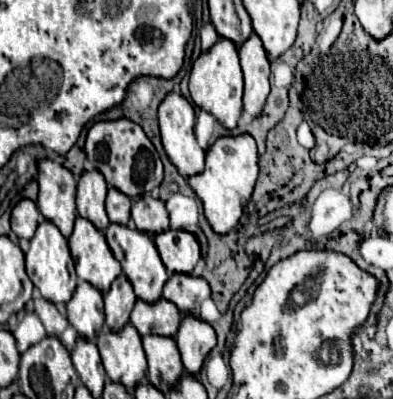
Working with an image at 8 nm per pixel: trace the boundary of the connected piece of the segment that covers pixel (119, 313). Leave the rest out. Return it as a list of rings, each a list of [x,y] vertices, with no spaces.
[[[125,274],[115,278],[109,292],[105,294],[105,324],[113,330],[119,330],[127,320],[135,304],[135,292]]]

